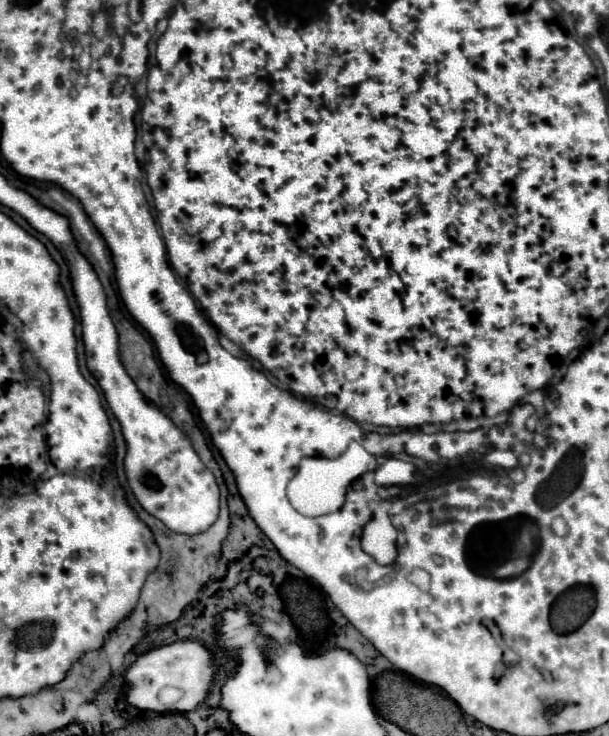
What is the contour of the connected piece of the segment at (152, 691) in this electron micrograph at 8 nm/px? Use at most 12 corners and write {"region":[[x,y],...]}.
{"region":[[199,641],[139,655],[121,693],[143,711],[187,713],[215,669]]}

